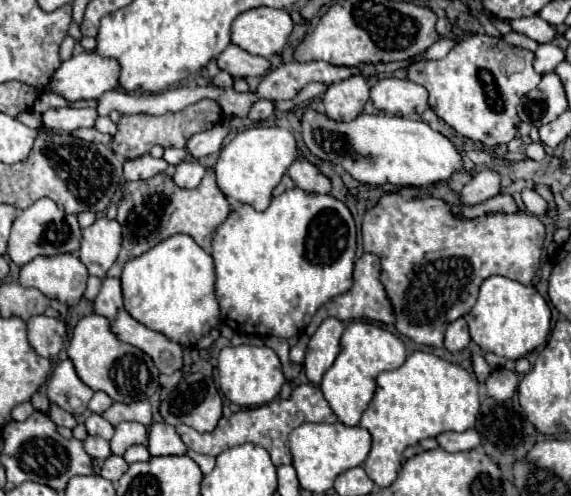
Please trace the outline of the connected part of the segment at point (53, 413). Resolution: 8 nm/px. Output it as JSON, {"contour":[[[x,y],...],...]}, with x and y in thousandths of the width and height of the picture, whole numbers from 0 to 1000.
{"contour":[[[98,815],[88,819],[88,843],[91,843],[91,851],[95,851],[98,859],[116,859],[116,863],[123,863],[123,867],[133,859],[130,839],[119,835],[119,831],[112,831],[109,823],[98,823]]]}

